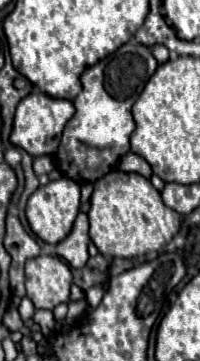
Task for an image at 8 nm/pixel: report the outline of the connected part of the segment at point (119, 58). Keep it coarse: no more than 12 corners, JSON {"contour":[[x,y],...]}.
{"contour":[[126,42],[82,74],[56,154],[94,182],[130,150],[158,62]]}

